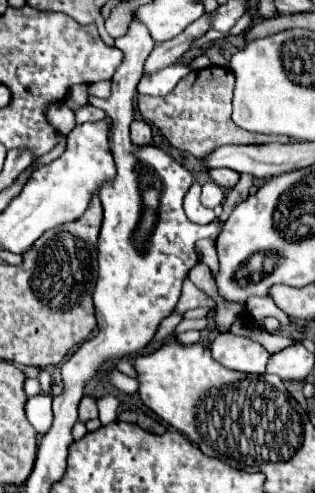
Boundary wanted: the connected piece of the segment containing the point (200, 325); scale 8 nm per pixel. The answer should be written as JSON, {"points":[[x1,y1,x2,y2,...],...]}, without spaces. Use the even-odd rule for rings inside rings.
{"points":[[204,317,204,319,186,319,186,321,182,321,178,327,176,327,174,333,182,333,182,331,186,331,186,329,204,329,208,325,208,319]]}

